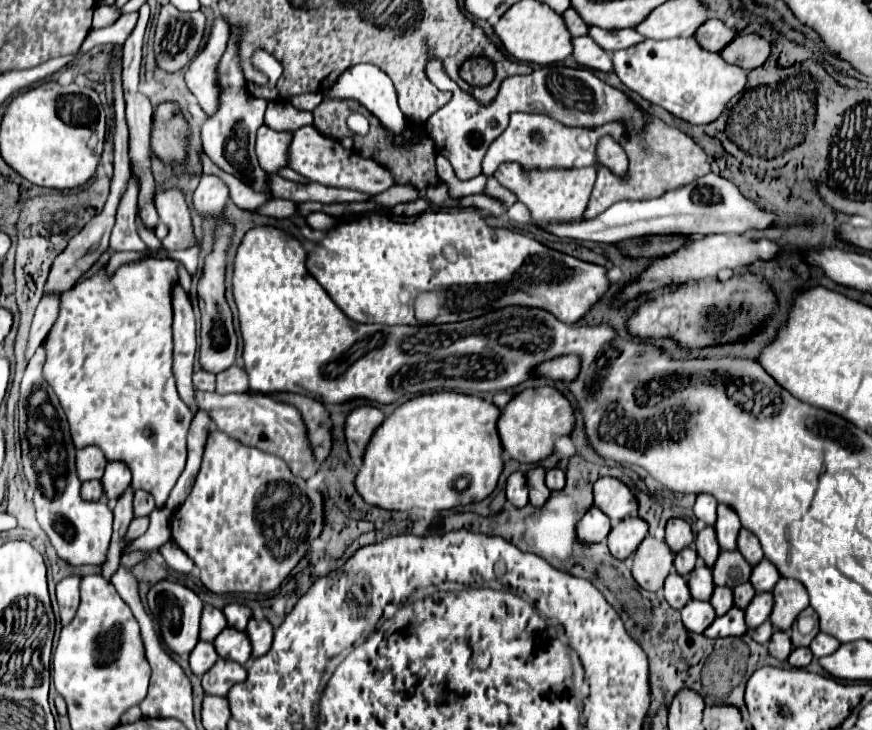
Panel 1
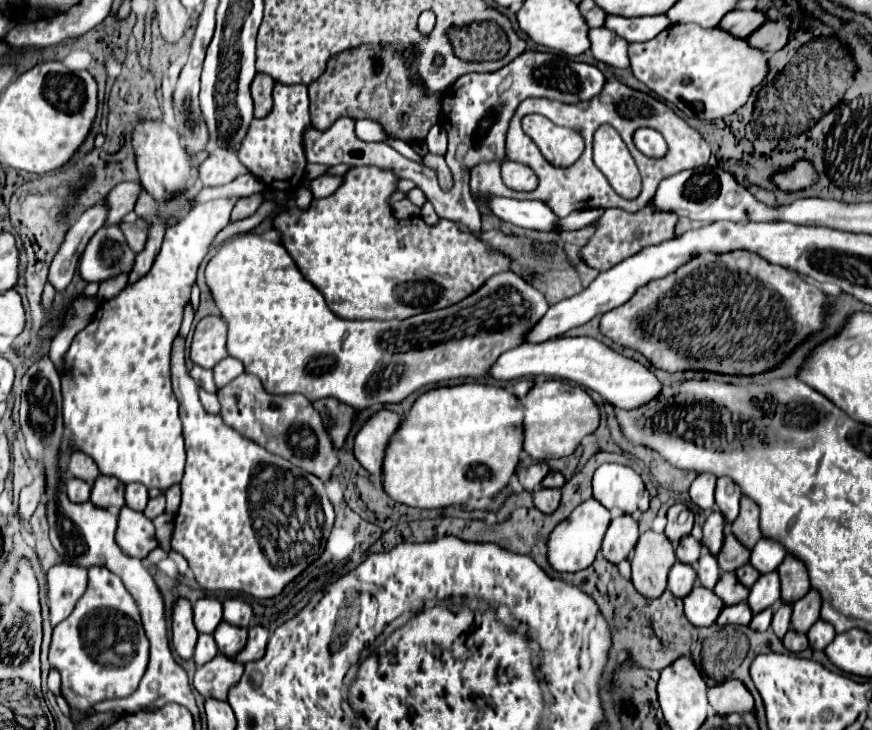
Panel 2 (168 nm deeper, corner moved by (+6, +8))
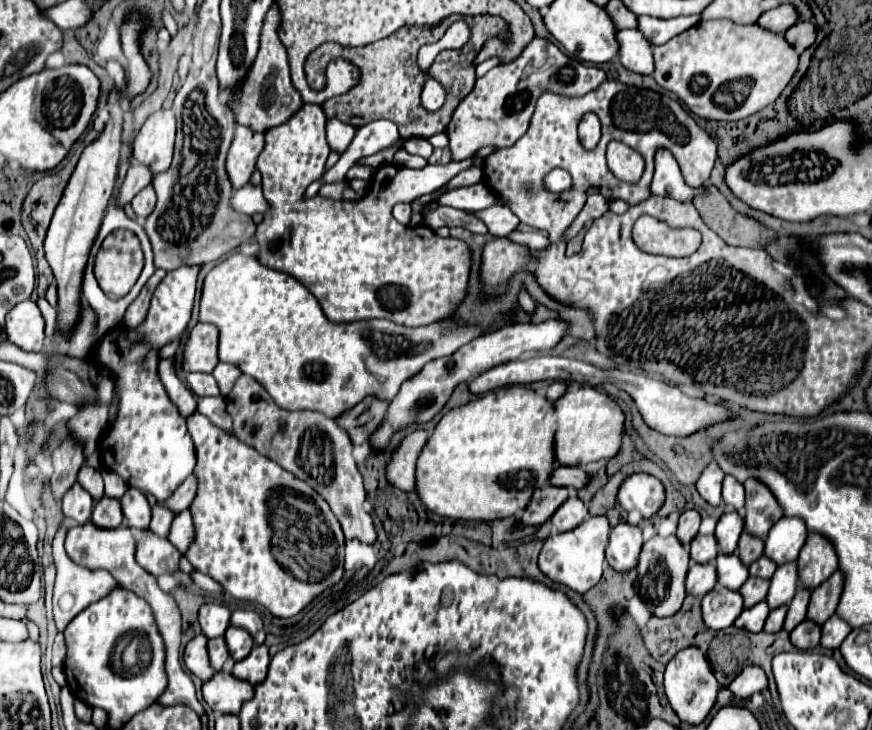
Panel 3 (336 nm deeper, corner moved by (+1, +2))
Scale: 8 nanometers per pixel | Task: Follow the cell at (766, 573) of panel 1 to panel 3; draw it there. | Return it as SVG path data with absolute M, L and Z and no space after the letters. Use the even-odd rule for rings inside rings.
M783 516L773 524L765 538L765 556L773 558L779 566L797 558L807 538L807 526L801 518Z

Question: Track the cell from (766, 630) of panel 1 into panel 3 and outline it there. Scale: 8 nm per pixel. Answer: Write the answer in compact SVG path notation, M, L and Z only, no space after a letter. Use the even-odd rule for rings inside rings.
M779 606L775 610L771 610L767 622L765 622L765 632L779 632L783 628L785 622L785 614L787 614L787 606Z

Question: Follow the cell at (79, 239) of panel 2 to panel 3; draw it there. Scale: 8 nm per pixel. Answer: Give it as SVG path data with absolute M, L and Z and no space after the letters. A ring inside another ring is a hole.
M133 160L133 164L131 164L131 168L119 188L119 202L117 204L125 206L127 202L131 202L135 194L139 194L145 186L151 184L151 180L153 180L153 172L149 170L149 166Z

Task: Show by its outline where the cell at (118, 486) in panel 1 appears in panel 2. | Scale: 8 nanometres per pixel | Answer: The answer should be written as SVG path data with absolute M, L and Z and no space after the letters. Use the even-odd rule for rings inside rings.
M100 474L92 486L90 500L100 508L122 508L124 506L124 484L114 476Z

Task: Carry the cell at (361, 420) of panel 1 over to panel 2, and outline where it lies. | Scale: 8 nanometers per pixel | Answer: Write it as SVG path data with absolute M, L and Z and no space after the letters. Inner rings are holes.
M378 410L372 414L362 428L358 430L354 438L354 456L356 460L374 474L380 474L380 460L384 454L384 448L392 436L392 432L398 428L400 416L392 410Z

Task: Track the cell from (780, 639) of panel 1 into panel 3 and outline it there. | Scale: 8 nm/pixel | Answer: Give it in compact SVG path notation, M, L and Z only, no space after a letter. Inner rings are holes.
M799 588L789 604L789 612L787 612L787 618L785 618L785 626L783 630L791 632L799 622L805 620L807 616L807 604L809 604L809 598L811 598L811 590L809 588Z

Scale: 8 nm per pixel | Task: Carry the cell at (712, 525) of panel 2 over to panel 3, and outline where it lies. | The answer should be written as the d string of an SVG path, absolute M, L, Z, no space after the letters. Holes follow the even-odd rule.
M735 510L723 514L719 518L717 530L715 530L715 538L719 542L719 548L727 554L733 554L737 550L741 530L743 530L743 518Z

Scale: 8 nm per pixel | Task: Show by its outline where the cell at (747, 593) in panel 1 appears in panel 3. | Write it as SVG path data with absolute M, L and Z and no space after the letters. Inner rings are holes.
M761 556L757 562L753 562L749 566L751 576L759 576L759 578L771 578L775 570L777 570L777 564L771 558L767 558L767 556Z

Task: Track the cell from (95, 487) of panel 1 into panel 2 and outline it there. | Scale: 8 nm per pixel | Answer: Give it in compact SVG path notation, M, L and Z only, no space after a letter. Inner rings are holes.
M68 476L66 480L66 494L72 502L86 502L90 498L90 484L80 480L80 478L74 478L74 476Z

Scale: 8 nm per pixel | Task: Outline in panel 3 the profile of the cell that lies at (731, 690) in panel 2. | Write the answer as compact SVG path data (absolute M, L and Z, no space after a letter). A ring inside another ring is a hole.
M745 666L729 684L729 690L741 700L747 700L753 692L759 692L763 688L767 688L767 674L761 666Z

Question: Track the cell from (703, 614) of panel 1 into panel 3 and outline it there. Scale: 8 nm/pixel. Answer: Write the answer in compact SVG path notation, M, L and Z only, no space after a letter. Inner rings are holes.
M717 586L703 596L701 610L705 624L711 630L721 630L731 626L743 612L743 596L737 590Z

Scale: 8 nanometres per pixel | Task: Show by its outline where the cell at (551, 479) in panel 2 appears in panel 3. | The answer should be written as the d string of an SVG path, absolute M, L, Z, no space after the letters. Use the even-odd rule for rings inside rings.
M547 486L541 490L535 490L531 504L521 512L517 518L517 526L541 526L545 524L555 510L567 500L567 488L557 488L557 486Z

